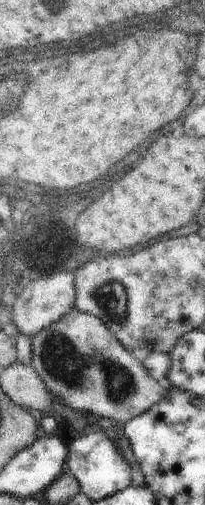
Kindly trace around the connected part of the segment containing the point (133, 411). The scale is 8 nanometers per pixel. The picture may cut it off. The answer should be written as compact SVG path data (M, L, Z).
M73 310L31 338L31 348L31 366L45 382L51 396L75 412L83 412L105 422L127 424L147 412L167 392L165 384L153 380L147 374L147 368L137 362L93 314Z

